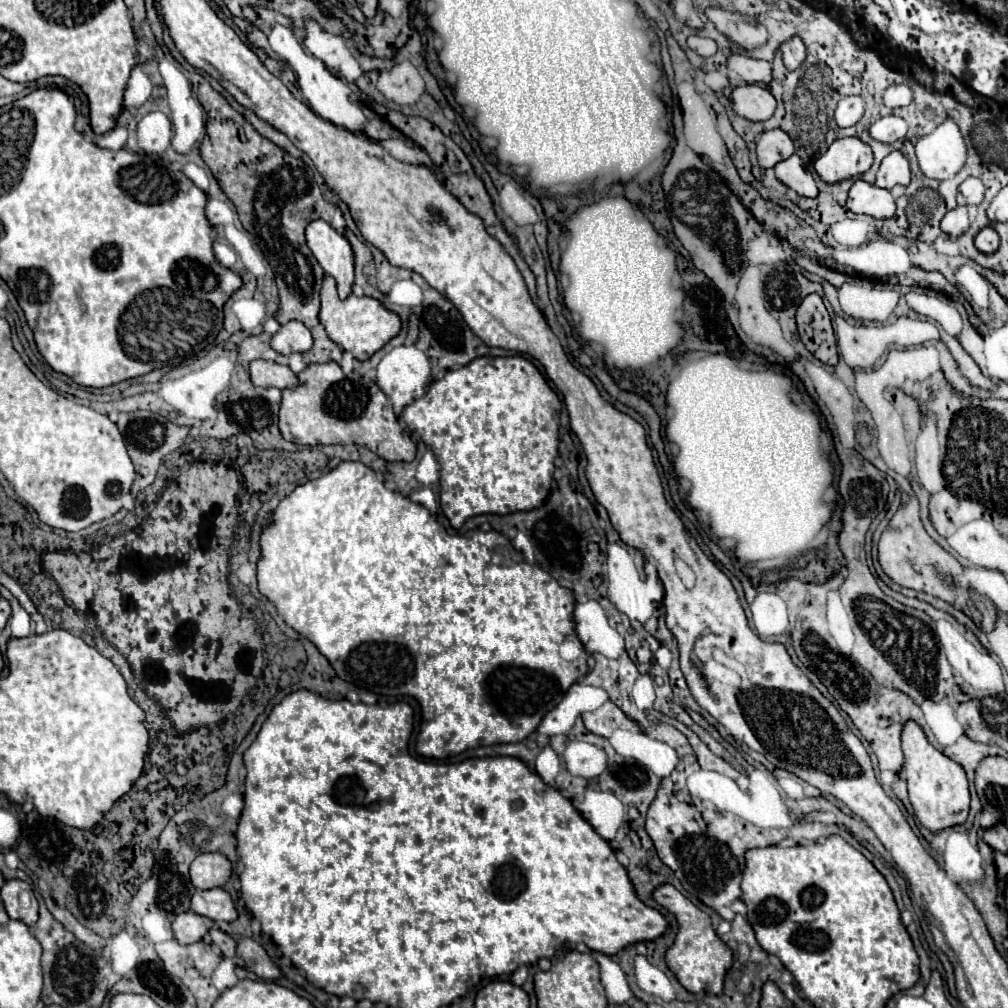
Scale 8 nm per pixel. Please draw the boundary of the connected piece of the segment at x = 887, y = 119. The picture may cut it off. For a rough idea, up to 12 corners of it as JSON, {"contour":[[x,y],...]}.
{"contour":[[884,116],[868,132],[874,140],[892,144],[906,136],[900,116]]}

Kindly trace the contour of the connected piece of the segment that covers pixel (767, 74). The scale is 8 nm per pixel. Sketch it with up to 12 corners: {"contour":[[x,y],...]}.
{"contour":[[736,54],[728,68],[748,84],[768,84],[772,64]]}

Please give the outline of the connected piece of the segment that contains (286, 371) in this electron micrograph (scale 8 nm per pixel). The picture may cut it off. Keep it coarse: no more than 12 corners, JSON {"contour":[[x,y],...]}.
{"contour":[[250,362],[250,380],[260,388],[296,388],[288,366]]}

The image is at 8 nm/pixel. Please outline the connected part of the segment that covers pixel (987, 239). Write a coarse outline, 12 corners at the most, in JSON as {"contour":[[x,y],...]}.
{"contour":[[992,226],[976,236],[976,248],[982,254],[996,252],[1000,238]]}

